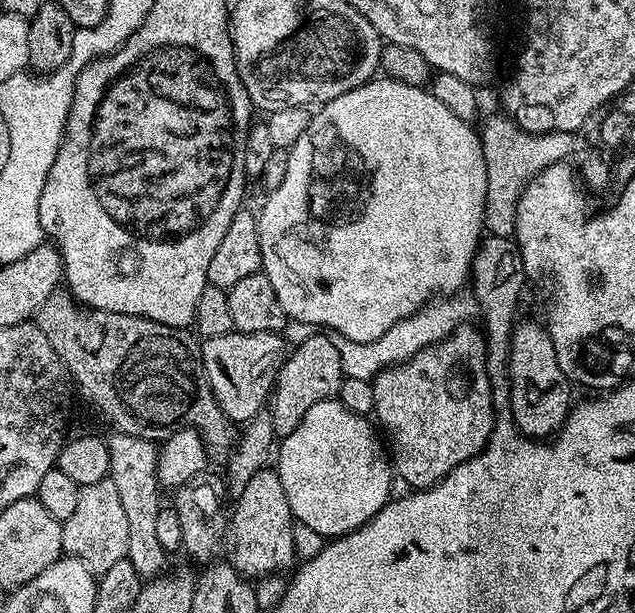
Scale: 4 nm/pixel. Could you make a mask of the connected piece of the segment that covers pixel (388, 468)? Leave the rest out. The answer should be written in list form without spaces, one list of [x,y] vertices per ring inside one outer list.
[[[337,397],[320,401],[316,405],[312,405],[312,409],[308,409],[308,413],[304,413],[304,421],[300,421],[300,425],[296,425],[296,429],[292,429],[292,433],[288,433],[288,437],[281,440],[276,447],[276,463],[278,459],[276,470],[280,477],[280,485],[284,485],[284,497],[288,497],[290,512],[293,513],[297,522],[308,525],[308,529],[316,529],[316,533],[320,533],[323,537],[347,535],[348,533],[352,533],[356,529],[363,527],[369,519],[374,519],[376,513],[380,513],[382,506],[384,506],[385,503],[391,502],[392,488],[396,475],[392,470],[391,456],[388,454],[387,448],[384,446],[380,435],[380,440],[378,440],[377,434],[379,435],[379,432],[376,430],[375,424],[371,422],[367,416],[358,415],[355,412],[350,411]]]

